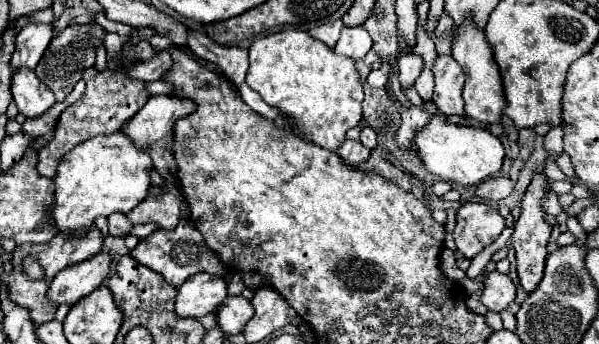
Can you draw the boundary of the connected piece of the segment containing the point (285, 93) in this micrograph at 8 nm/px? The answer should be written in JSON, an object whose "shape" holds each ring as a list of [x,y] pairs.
{"shape":[[[285,30],[285,32],[277,32],[267,38],[257,40],[249,48],[249,70],[247,70],[245,82],[251,90],[255,90],[263,98],[263,102],[267,102],[271,108],[279,110],[279,114],[285,118],[285,122],[293,134],[297,134],[325,150],[335,152],[339,148],[339,144],[345,140],[345,132],[349,128],[359,126],[359,122],[361,122],[363,84],[361,84],[359,72],[355,68],[355,62],[351,58],[333,54],[331,48],[327,48],[323,42],[317,42],[307,32]]]}

